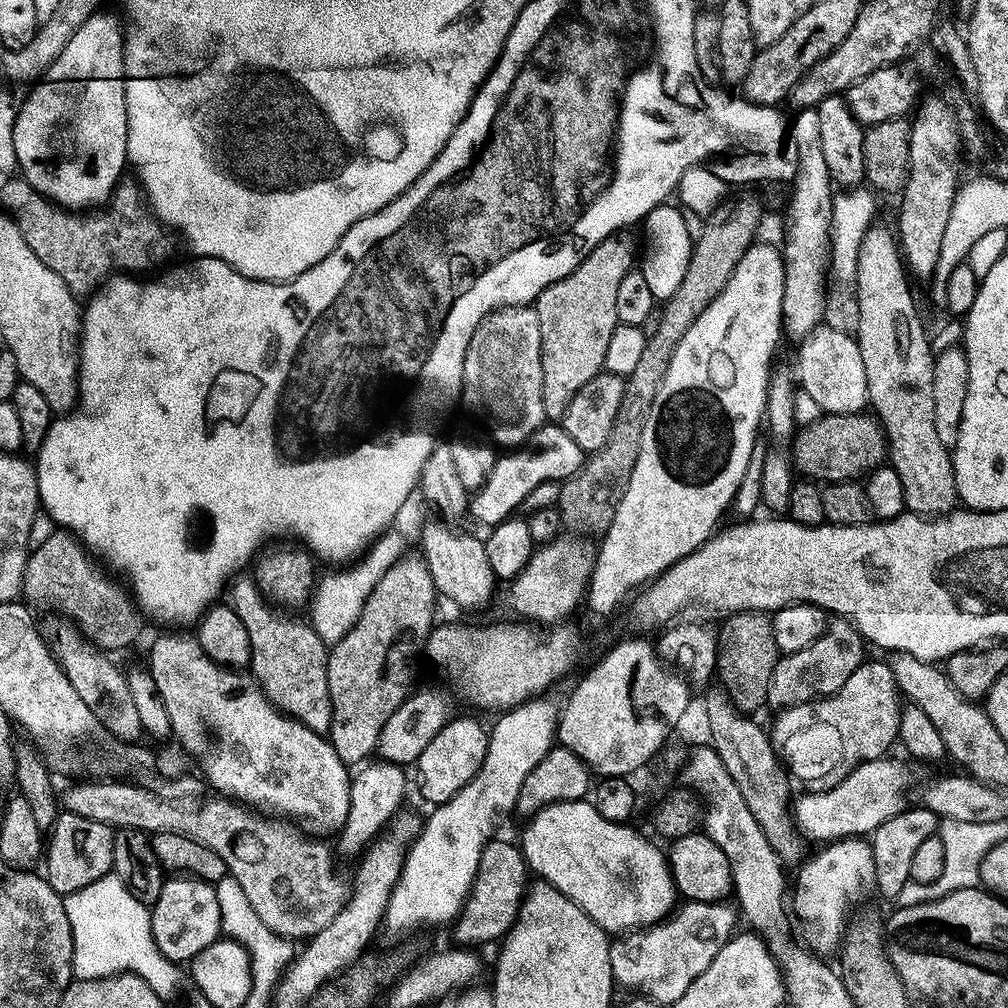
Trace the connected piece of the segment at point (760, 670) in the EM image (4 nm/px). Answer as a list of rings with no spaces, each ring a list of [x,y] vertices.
[[[733,612],[723,621],[720,637],[714,640],[714,672],[720,675],[719,683],[728,697],[734,702],[739,712],[756,714],[760,707],[768,704],[768,687],[774,674],[774,666],[780,661],[782,653],[778,650],[778,642],[774,642],[774,626],[771,615],[767,612]]]

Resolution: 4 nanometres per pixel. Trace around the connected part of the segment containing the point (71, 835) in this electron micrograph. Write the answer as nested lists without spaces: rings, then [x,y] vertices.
[[[61,811],[52,831],[46,836],[46,851],[42,857],[42,875],[59,896],[69,896],[90,882],[112,872],[114,862],[114,829],[110,824],[94,822],[94,818],[82,818],[82,814]]]

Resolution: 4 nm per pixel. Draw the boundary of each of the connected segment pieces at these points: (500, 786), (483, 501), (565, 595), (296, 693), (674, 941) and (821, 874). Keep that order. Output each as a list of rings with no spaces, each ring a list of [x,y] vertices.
[[[531,698],[523,704],[501,711],[497,715],[500,717],[497,718],[496,725],[491,725],[486,758],[478,774],[474,774],[474,778],[470,778],[470,782],[466,782],[466,786],[462,786],[462,790],[458,790],[454,798],[450,798],[445,804],[435,805],[431,809],[432,813],[427,813],[423,828],[404,857],[404,868],[400,877],[396,879],[396,885],[388,899],[382,921],[383,931],[388,931],[392,936],[408,936],[419,928],[436,928],[439,924],[451,925],[459,916],[476,877],[482,850],[488,845],[489,840],[499,833],[496,831],[499,830],[500,823],[508,815],[511,817],[515,813],[518,790],[522,788],[526,774],[530,774],[530,770],[542,758],[546,758],[546,754],[557,743],[556,722],[560,718],[561,709],[554,701],[544,699],[546,698]]]
[[[556,422],[541,424],[540,429],[532,433],[523,446],[505,452],[508,452],[505,456],[504,453],[497,455],[494,470],[490,470],[490,478],[486,478],[484,485],[475,489],[470,496],[471,519],[474,518],[485,526],[501,524],[513,515],[516,508],[523,503],[526,494],[534,490],[534,486],[547,480],[567,480],[586,459],[578,442],[574,442],[574,438],[570,438],[570,434],[566,434],[566,430]]]
[[[561,534],[548,544],[539,545],[533,551],[530,562],[526,562],[526,566],[516,575],[516,579],[507,585],[508,604],[520,615],[517,617],[528,622],[541,620],[542,623],[548,624],[546,626],[567,621],[569,619],[568,615],[579,604],[581,607],[582,601],[585,599],[588,584],[592,581],[592,571],[596,565],[596,550],[597,545],[589,537],[579,534]]]
[[[244,575],[233,579],[228,600],[249,635],[251,675],[263,686],[268,700],[276,708],[302,721],[308,729],[327,733],[333,716],[328,680],[329,647],[313,626],[276,609],[259,591],[253,577]]]
[[[684,902],[659,924],[632,930],[623,938],[613,939],[610,943],[613,981],[619,987],[621,984],[629,988],[629,993],[649,996],[669,1006],[686,993],[690,984],[702,974],[702,970],[706,970],[706,966],[710,966],[710,962],[714,962],[718,950],[722,950],[737,931],[738,912],[729,904]]]
[[[845,838],[829,843],[820,853],[809,855],[799,865],[796,885],[790,888],[790,912],[800,919],[800,928],[804,931],[803,939],[815,955],[828,958],[839,949],[846,927],[844,908],[852,904],[852,896],[858,896],[867,888],[873,887],[874,858],[872,846],[864,838]]]

